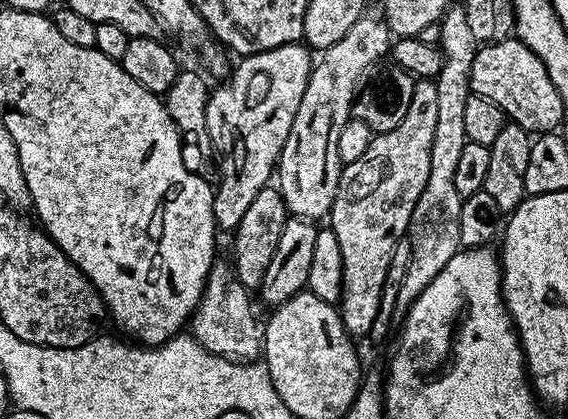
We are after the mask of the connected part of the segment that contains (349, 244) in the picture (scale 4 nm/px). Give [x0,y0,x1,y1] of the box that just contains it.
[327,80,437,340]

